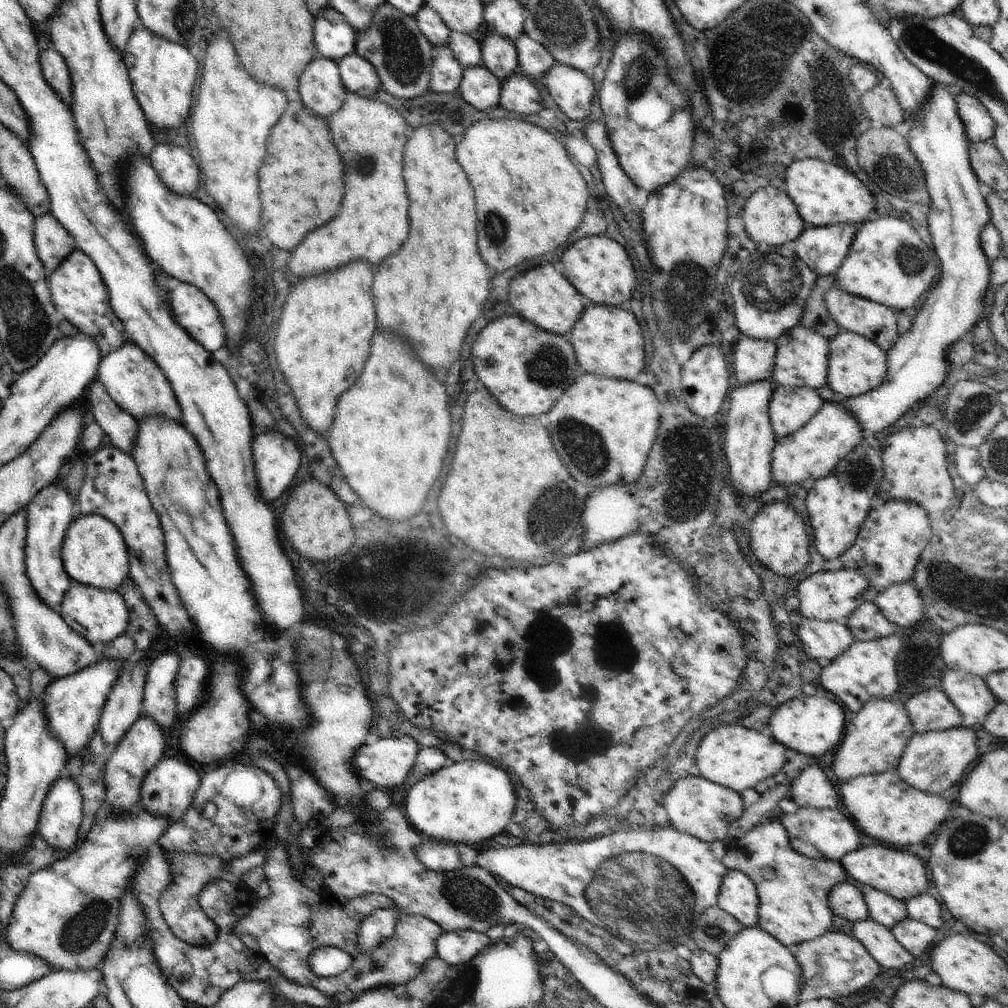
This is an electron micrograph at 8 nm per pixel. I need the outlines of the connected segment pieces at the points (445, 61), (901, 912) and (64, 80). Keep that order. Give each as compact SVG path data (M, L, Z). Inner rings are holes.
M449 46L434 47L429 89L434 93L459 91L463 78L463 67L454 59Z
M876 889L867 892L863 897L869 917L882 926L891 929L907 917L905 901Z
M44 50L40 54L40 58L42 58L42 70L44 70L44 76L46 76L48 84L58 94L62 94L60 98L70 106L72 86L70 86L70 72L68 72L68 66L66 66L64 58L56 50Z

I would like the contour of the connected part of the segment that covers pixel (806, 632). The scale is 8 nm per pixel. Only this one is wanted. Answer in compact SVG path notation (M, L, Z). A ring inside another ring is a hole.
M798 609L788 611L788 615L792 633L797 636L797 642L808 656L808 661L825 658L832 662L855 641L844 622L806 618L800 615Z

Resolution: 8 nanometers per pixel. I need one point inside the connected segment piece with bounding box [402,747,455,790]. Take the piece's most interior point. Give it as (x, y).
(430, 760)

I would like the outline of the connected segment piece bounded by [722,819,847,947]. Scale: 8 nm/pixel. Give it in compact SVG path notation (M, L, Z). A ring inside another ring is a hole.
M780 819L765 821L756 825L742 838L730 842L722 859L728 870L739 870L752 879L759 896L758 927L771 934L772 938L776 938L785 947L818 938L821 934L833 930L834 914L828 904L829 896L831 890L844 881L847 875L841 861L806 858L800 852L792 850L788 838L788 832Z

